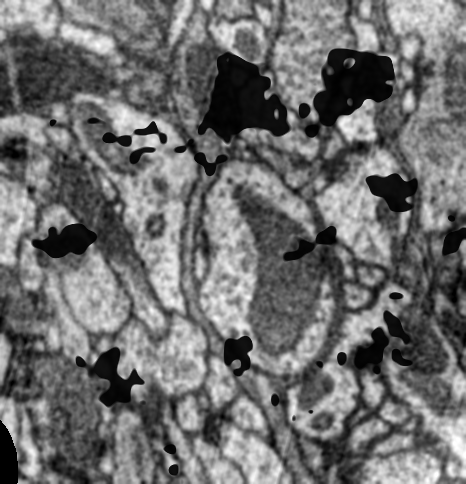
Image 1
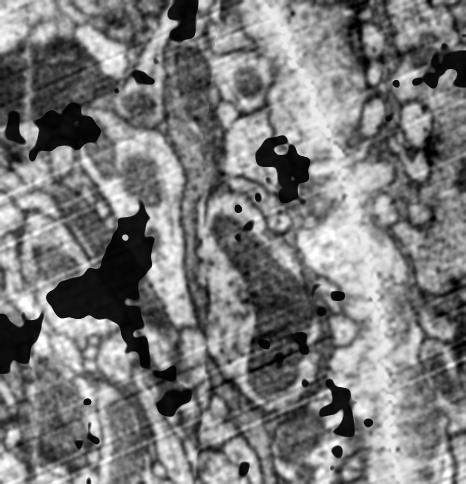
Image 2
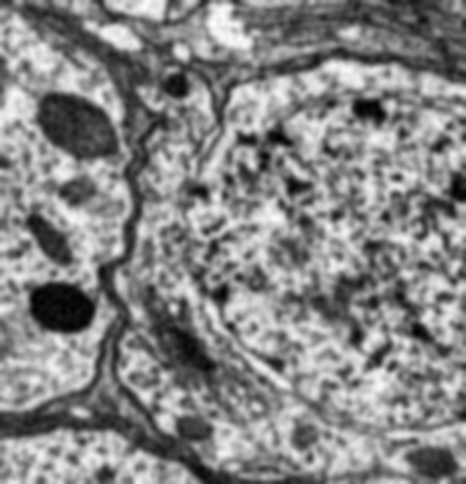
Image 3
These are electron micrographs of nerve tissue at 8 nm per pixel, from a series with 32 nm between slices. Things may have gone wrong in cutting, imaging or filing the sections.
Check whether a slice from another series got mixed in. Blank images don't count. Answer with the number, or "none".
3

